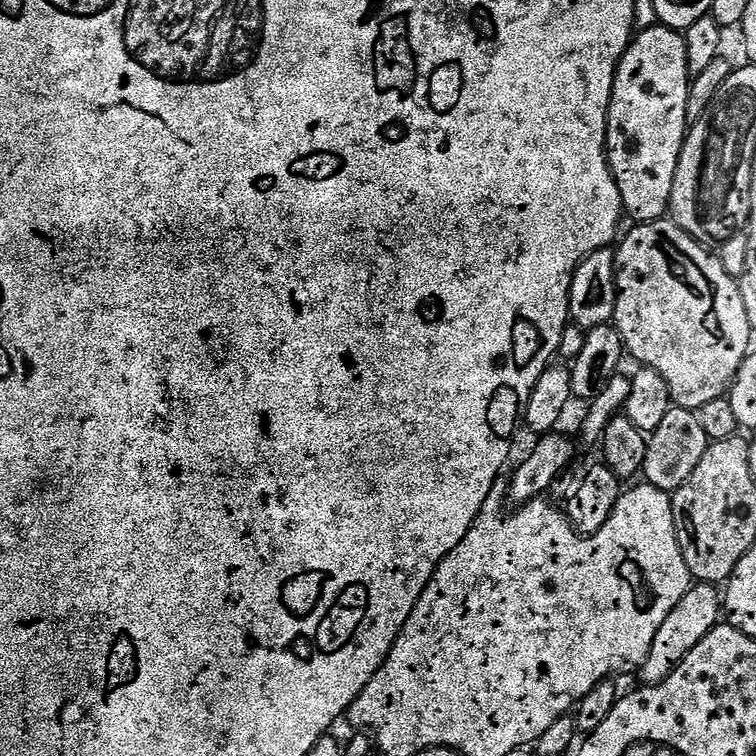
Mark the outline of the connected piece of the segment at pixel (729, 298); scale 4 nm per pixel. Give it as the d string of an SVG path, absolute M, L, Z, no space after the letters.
M661 218L653 221L643 221L637 223L623 240L619 241L620 248L615 249L616 254L616 314L614 317L614 326L624 343L625 353L629 357L633 356L637 365L653 368L662 374L666 386L672 395L672 402L678 408L691 408L698 410L706 406L706 402L714 402L714 398L724 396L731 388L734 378L738 374L738 366L748 357L750 349L753 347L752 336L754 329L750 326L750 321L746 318L746 307L742 300L742 294L739 292L737 277L726 274L722 266L719 255L707 252L705 245L699 240L693 239L686 234L684 230L673 223L670 218Z

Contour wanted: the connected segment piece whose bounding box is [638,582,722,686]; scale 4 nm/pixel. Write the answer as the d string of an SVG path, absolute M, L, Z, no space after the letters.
M693 583L692 589L685 594L682 602L678 602L678 606L670 610L670 618L662 622L658 634L654 634L654 646L650 646L650 654L638 670L639 683L647 686L670 678L678 662L682 662L682 658L686 658L686 654L690 654L690 650L694 650L694 646L698 646L698 642L702 642L702 638L706 638L706 634L710 634L710 630L714 630L721 620L721 589L710 584Z

